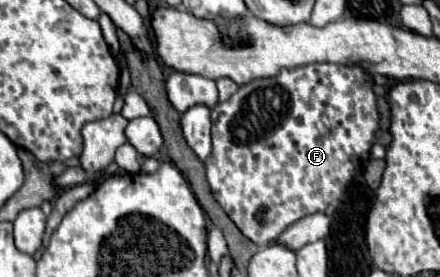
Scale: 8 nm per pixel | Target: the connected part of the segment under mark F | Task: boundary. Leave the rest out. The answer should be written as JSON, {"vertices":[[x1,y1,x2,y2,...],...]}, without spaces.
{"vertices":[[313,63,313,65,305,65,299,69,283,69,277,77,273,79,255,79,251,83,245,83,239,87,239,91,227,99,225,103,217,103,211,109,211,119,213,119,213,151,205,161,205,169,207,169,207,181,211,187,213,197,219,201,219,205,223,207,223,211,229,215,229,219,239,227,239,231,251,239,257,247,267,247,273,239,279,237,279,233,283,233,293,221,305,217,305,215,313,215,319,211,325,211,327,205,335,199,339,199,345,191,345,187,349,185,349,181,353,179,353,175,363,167,365,159,367,159,367,151,371,149,371,145,377,141,375,139,375,131,379,129,379,113,377,113,377,99,375,93,371,89,373,79,371,75,367,75,361,67,357,65,331,65,331,63]]}

